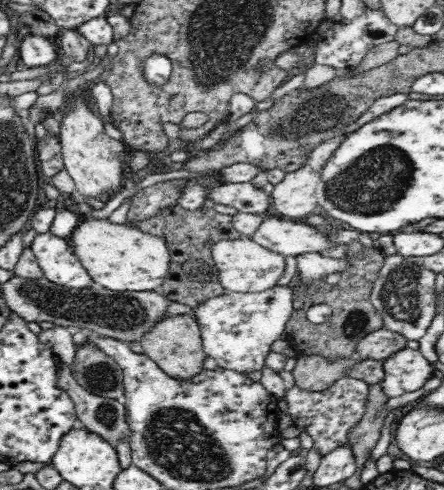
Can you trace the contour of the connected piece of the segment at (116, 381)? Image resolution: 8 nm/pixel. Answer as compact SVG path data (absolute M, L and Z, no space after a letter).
M79 345L69 367L78 384L90 394L121 402L125 399L122 369L98 345Z

